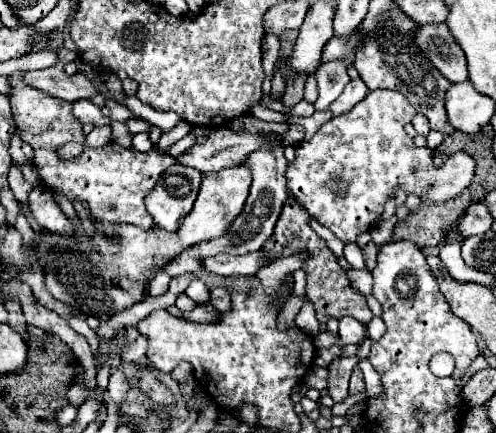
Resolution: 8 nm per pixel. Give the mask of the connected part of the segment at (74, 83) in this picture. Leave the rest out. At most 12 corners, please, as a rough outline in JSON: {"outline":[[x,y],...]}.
{"outline":[[62,48],[56,66],[26,72],[24,82],[74,102],[96,96],[84,74],[64,66],[78,52]]}

